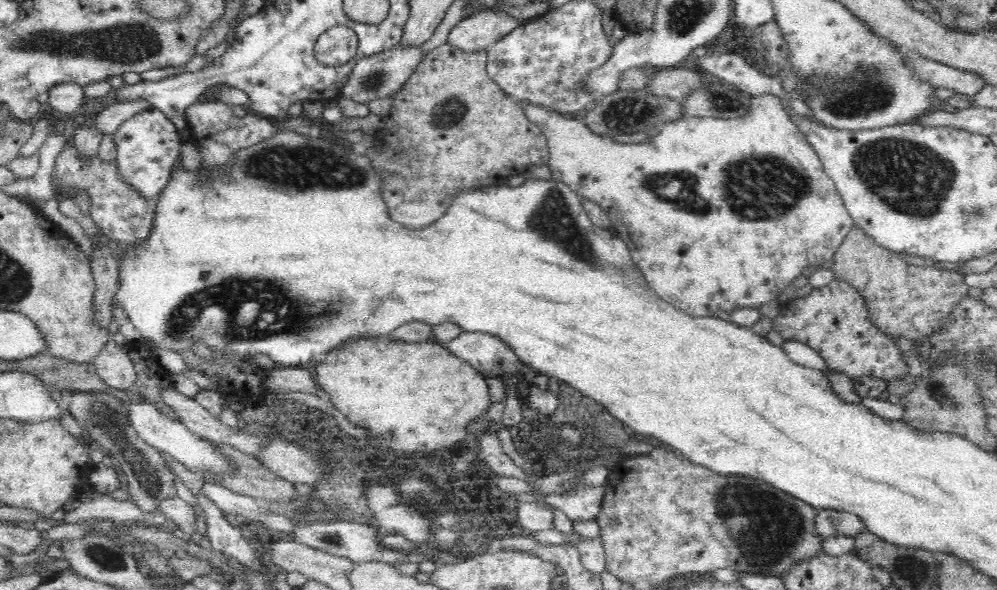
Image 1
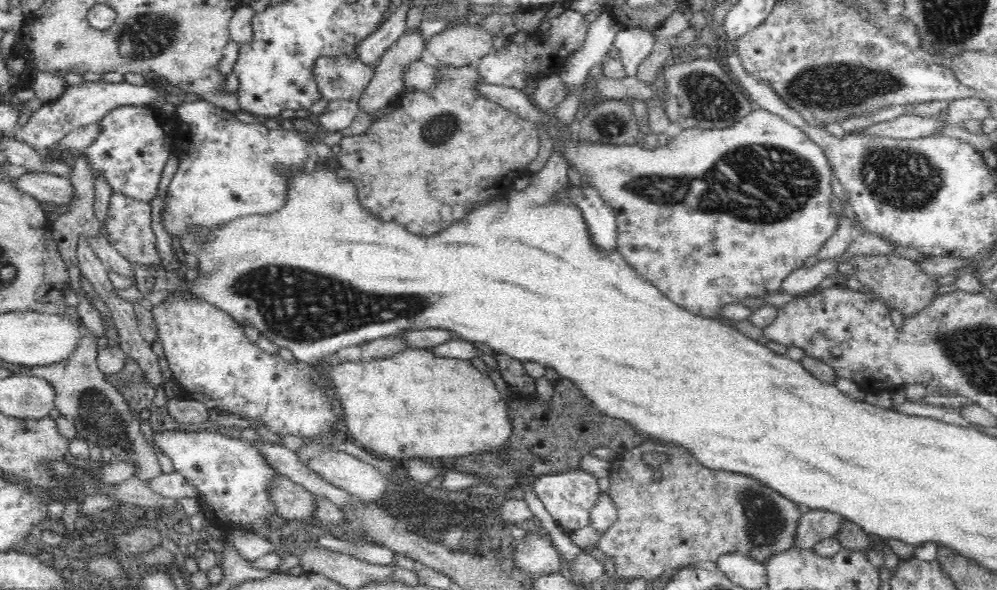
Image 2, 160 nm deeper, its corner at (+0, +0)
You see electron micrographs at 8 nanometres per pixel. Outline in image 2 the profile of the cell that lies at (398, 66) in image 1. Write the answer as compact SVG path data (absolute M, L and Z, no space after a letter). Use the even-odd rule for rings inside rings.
M350 55L319 56L314 62L313 77L318 82L318 90L321 98L329 101L354 99L358 102L362 93L366 90L375 73L375 68L368 67L360 60Z

